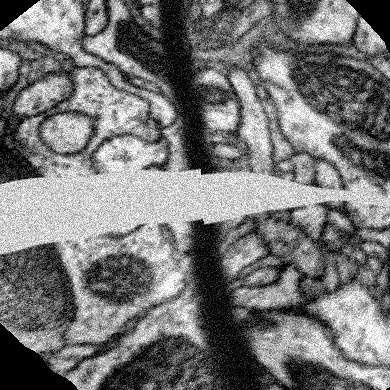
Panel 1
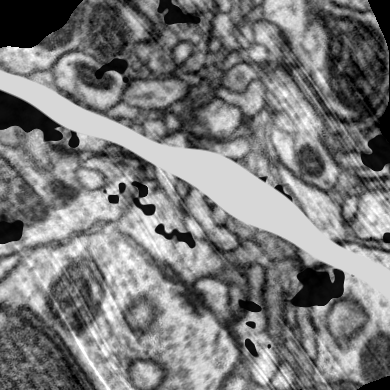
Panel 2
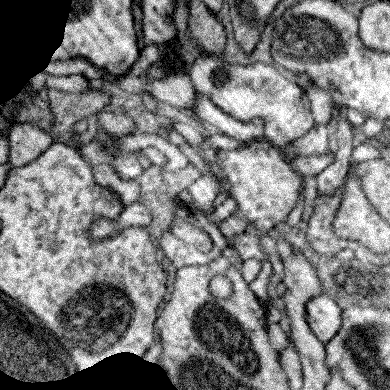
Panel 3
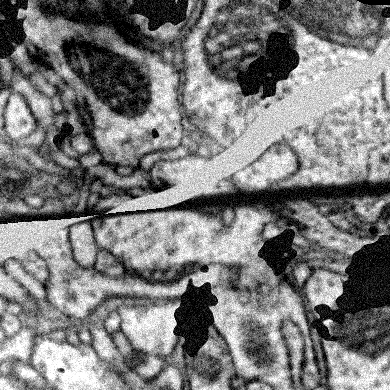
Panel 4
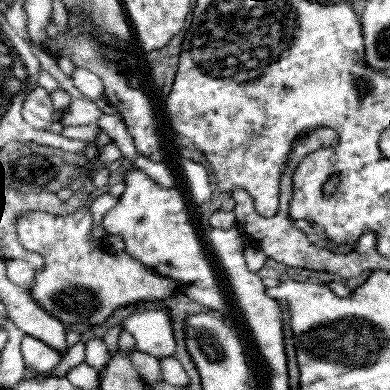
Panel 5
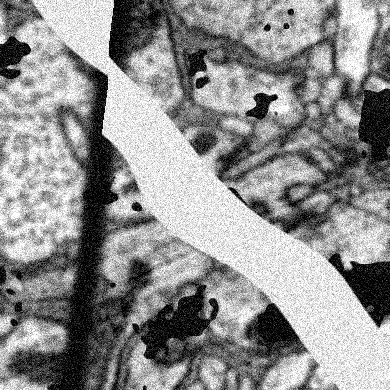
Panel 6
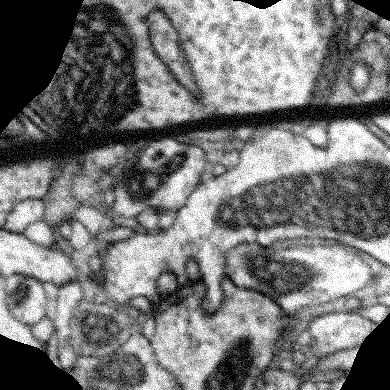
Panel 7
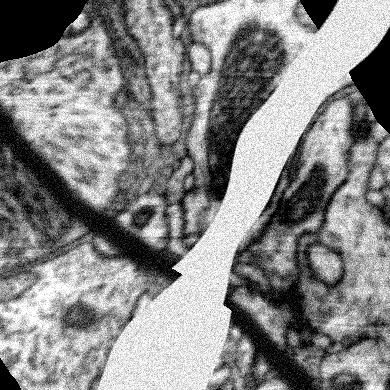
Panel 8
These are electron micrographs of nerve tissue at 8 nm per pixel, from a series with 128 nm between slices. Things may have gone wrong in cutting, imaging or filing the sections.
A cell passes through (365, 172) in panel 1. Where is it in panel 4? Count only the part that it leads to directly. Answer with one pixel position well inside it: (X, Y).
(75, 373)

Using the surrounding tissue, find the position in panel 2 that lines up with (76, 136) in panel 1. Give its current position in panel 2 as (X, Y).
(149, 363)

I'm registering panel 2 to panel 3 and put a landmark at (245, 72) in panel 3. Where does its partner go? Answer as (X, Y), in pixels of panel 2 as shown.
(322, 129)

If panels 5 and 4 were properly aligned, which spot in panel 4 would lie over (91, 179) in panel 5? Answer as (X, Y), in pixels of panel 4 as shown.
(62, 191)

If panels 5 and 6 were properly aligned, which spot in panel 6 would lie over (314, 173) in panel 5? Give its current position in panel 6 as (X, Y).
(66, 192)

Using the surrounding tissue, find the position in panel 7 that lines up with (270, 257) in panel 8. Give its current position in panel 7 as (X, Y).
(194, 262)

